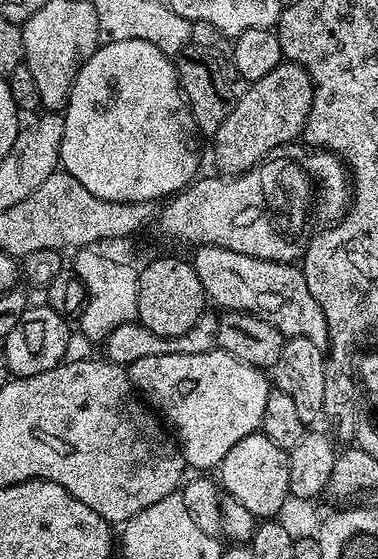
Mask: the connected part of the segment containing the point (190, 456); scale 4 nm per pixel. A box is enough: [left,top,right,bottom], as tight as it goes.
[128,349,272,469]

